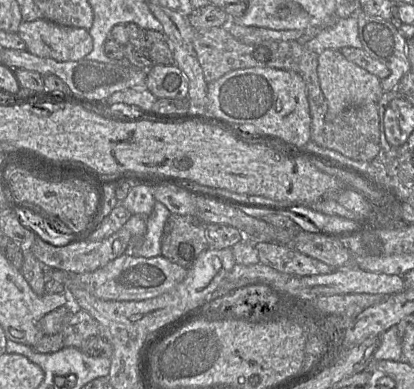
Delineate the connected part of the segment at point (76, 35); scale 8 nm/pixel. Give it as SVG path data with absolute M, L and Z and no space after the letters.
M45 19L22 21L17 33L31 54L57 61L77 61L93 49L89 30Z

